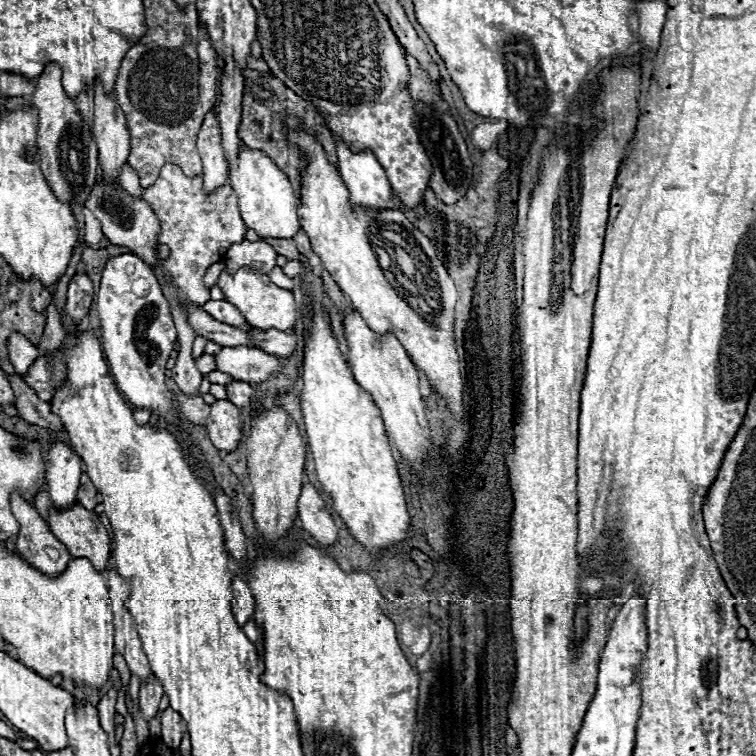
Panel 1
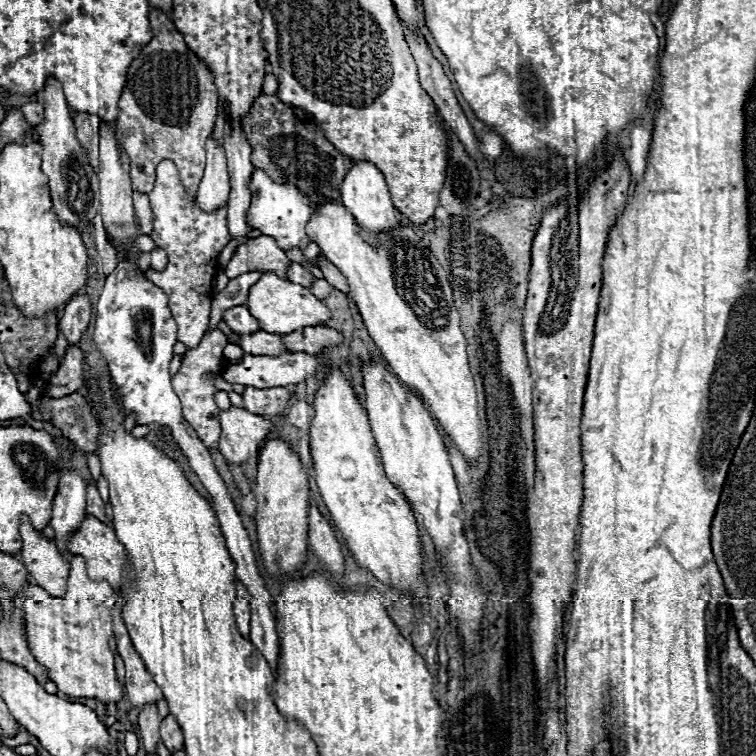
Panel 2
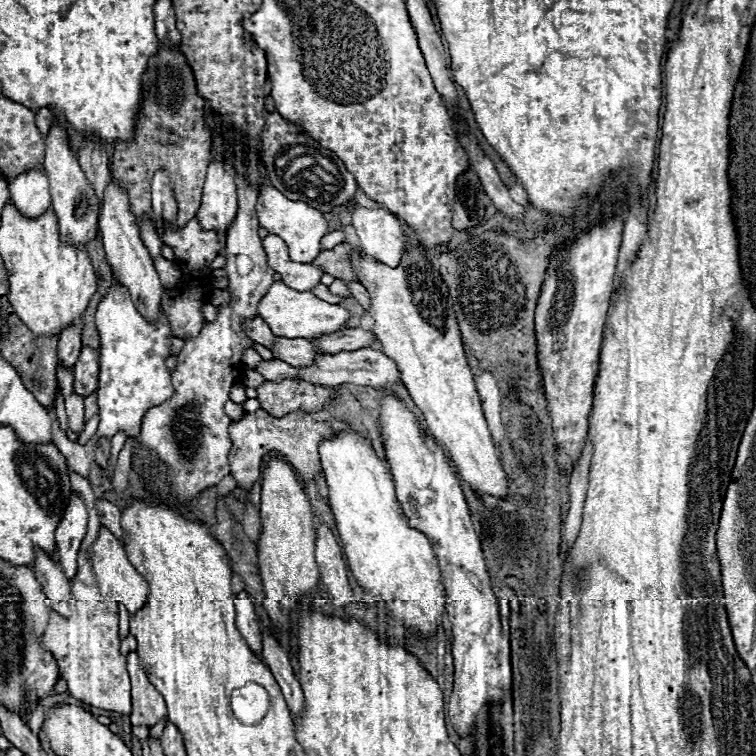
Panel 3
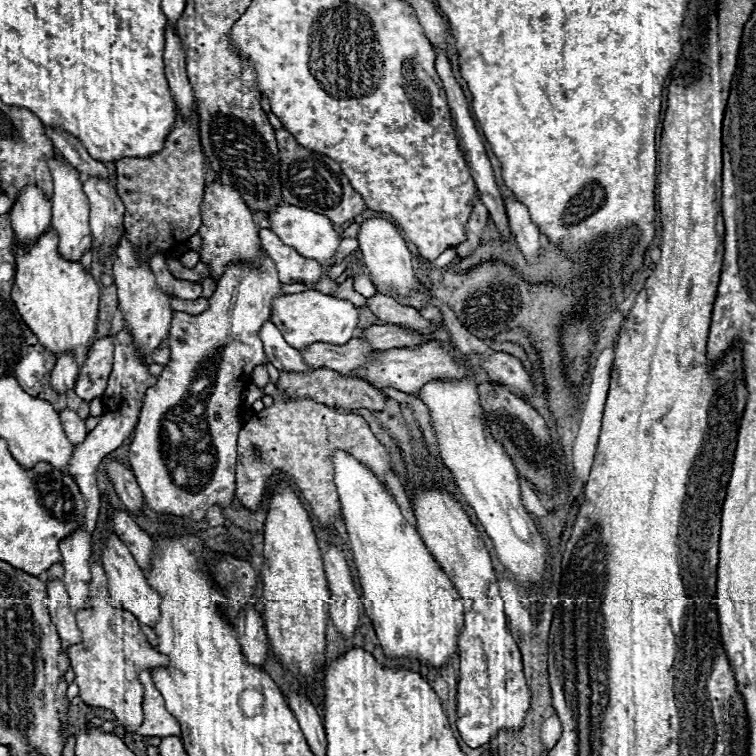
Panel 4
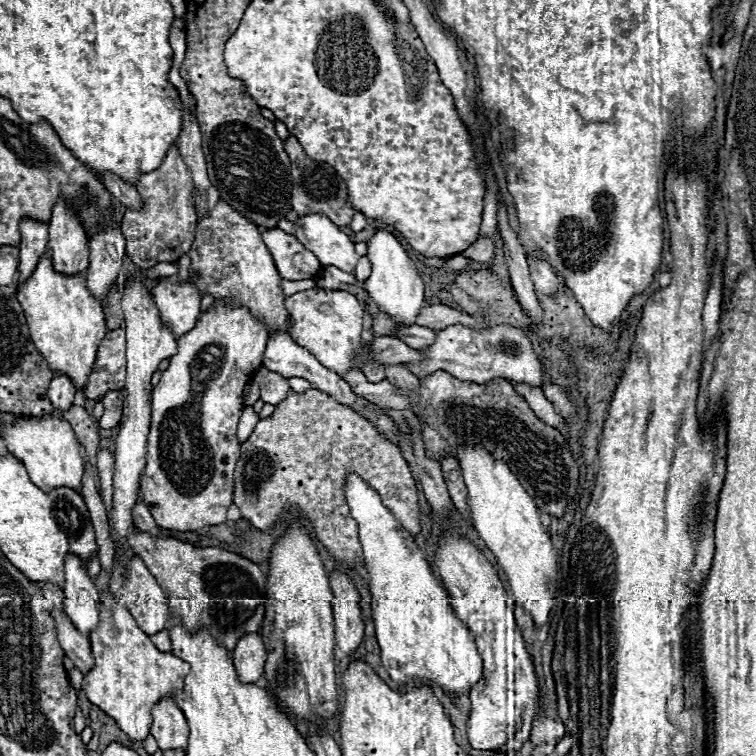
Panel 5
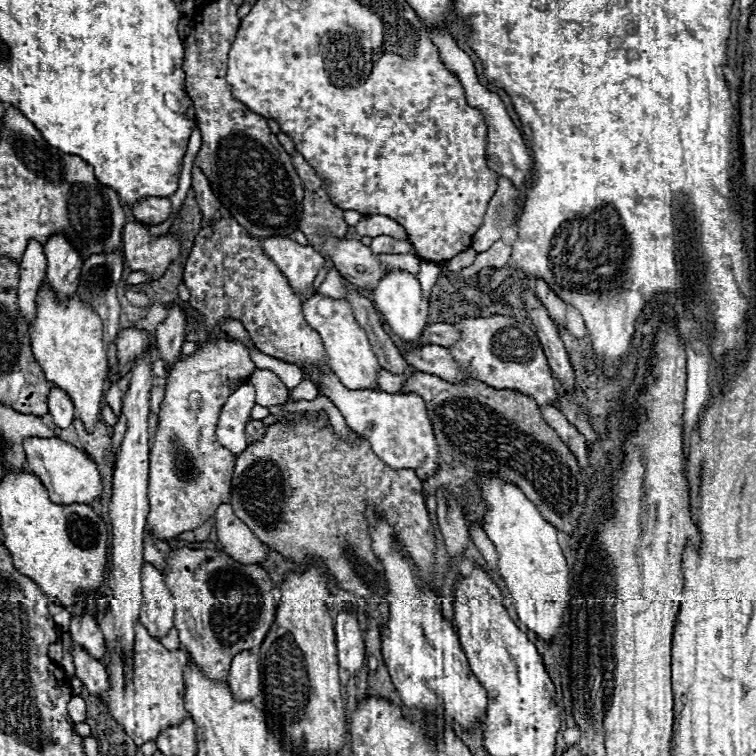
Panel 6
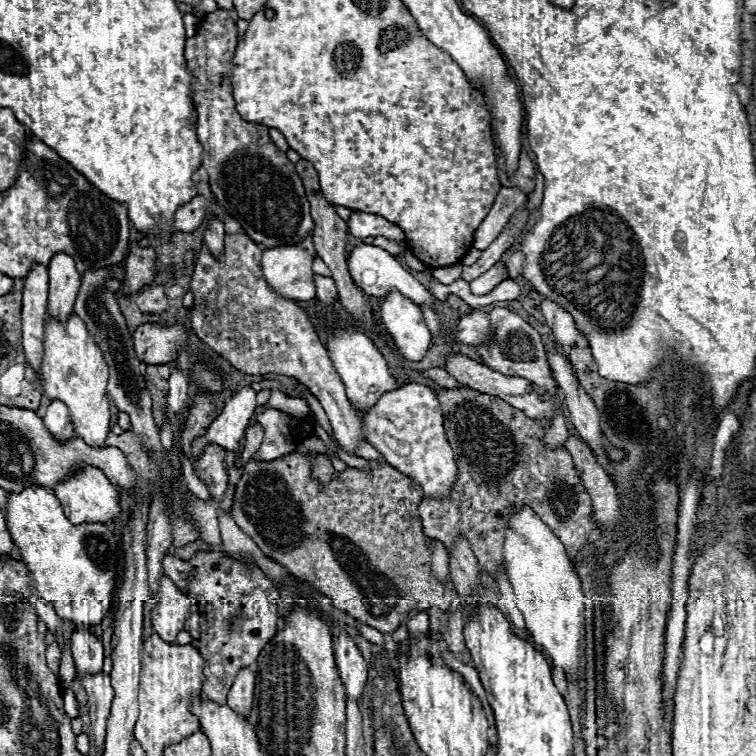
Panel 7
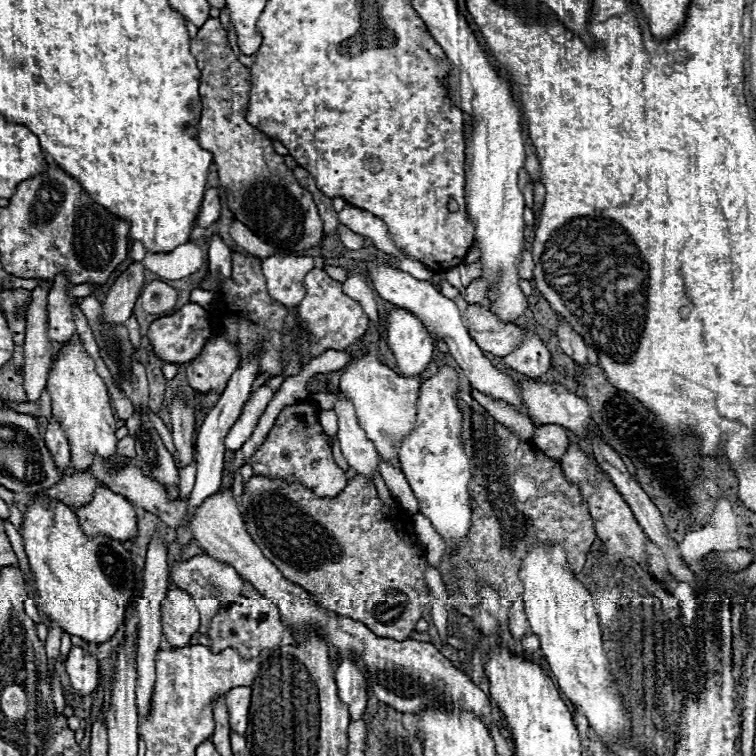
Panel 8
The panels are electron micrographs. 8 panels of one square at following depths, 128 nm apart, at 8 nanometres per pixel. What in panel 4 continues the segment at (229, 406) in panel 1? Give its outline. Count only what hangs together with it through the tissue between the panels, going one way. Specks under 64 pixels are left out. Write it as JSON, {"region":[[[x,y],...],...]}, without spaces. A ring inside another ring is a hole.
{"region":[[[269,382],[266,388],[262,388],[262,391],[266,395],[274,397],[274,404],[270,408],[264,408],[262,412],[256,412],[252,416],[252,420],[246,422],[238,434],[238,466],[236,466],[236,498],[238,498],[238,502],[248,510],[258,512],[260,502],[262,502],[264,494],[268,492],[268,488],[278,480],[286,480],[286,482],[292,482],[300,490],[300,494],[306,498],[306,502],[312,508],[312,514],[316,516],[320,526],[324,526],[326,530],[338,530],[340,520],[342,520],[342,506],[340,506],[340,498],[338,498],[338,492],[334,486],[334,462],[332,462],[334,452],[344,450],[344,452],[352,454],[384,486],[388,486],[386,476],[390,472],[396,474],[390,450],[374,436],[374,432],[370,430],[370,426],[366,424],[366,420],[360,414],[342,414],[342,412],[338,412],[338,408],[314,402],[310,398],[298,398],[298,396],[286,398],[284,392],[278,390],[272,382]]]}

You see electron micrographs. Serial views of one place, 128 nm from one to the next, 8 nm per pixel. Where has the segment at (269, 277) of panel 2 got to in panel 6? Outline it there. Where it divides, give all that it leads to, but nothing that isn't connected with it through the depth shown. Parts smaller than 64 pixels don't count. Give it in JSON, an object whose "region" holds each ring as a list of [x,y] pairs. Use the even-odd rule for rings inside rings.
{"region":[[[314,294],[312,298],[304,300],[302,310],[306,322],[320,334],[326,348],[326,356],[330,360],[330,368],[334,374],[338,374],[340,382],[350,390],[376,390],[378,372],[382,370],[382,366],[378,364],[364,330],[356,324],[350,304],[344,298],[330,300],[324,298],[322,294]]]}

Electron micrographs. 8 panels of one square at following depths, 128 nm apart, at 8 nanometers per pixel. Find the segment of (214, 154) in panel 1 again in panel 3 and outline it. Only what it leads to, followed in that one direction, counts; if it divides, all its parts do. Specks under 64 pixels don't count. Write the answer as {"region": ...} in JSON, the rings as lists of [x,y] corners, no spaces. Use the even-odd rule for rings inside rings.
{"region":[[[222,162],[208,166],[202,204],[198,208],[198,220],[204,230],[216,230],[228,234],[238,214],[238,192],[234,176],[230,176]]]}

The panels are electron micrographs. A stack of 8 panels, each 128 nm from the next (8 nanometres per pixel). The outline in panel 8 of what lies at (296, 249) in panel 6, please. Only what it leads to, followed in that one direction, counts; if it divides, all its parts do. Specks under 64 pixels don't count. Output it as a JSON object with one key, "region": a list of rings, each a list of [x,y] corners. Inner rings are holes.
{"region":[[[268,256],[262,260],[268,294],[284,306],[296,306],[304,298],[302,280],[312,268],[310,256]]]}

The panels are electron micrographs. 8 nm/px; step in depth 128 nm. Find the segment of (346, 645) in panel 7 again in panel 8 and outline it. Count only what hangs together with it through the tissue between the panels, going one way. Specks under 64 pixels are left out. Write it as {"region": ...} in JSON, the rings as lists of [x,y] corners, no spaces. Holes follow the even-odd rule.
{"region":[[[340,658],[336,670],[338,696],[350,712],[350,720],[360,720],[366,710],[366,682],[356,662],[350,658]]]}

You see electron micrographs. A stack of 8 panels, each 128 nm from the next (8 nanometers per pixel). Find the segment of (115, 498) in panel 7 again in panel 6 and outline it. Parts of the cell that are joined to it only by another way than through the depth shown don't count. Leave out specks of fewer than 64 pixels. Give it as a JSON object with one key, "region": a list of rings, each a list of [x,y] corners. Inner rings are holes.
{"region":[[[28,438],[24,450],[28,454],[28,466],[32,466],[32,472],[48,488],[52,502],[90,506],[102,498],[102,480],[96,464],[72,444],[60,438]]]}

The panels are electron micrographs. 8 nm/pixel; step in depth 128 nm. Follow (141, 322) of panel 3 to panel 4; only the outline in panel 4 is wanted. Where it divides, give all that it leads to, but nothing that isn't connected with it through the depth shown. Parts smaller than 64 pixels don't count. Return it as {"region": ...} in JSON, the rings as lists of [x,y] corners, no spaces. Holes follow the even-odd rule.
{"region":[[[122,328],[118,334],[112,334],[112,336],[114,336],[114,366],[108,378],[108,388],[102,396],[104,414],[100,416],[100,424],[92,432],[88,432],[84,444],[74,448],[74,456],[70,462],[70,476],[76,480],[76,484],[80,486],[80,492],[86,498],[86,530],[90,536],[96,530],[98,512],[100,512],[100,494],[96,488],[96,468],[104,456],[114,452],[134,432],[134,426],[138,422],[138,414],[142,408],[142,398],[146,390],[156,384],[156,378],[148,374],[146,362],[136,356],[128,330]]]}

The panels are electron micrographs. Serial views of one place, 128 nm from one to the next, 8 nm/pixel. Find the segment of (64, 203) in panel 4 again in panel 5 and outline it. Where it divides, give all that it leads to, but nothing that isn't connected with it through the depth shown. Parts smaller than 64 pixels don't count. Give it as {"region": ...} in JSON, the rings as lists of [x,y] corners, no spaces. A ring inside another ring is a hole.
{"region":[[[58,202],[50,218],[48,254],[52,268],[64,276],[80,276],[88,268],[88,238],[72,210]]]}

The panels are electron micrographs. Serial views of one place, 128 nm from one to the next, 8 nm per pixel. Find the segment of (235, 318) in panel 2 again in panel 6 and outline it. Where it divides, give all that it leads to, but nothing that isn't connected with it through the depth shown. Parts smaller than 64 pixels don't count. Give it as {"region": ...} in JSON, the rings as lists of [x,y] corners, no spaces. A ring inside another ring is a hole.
{"region":[[[328,374],[318,380],[320,394],[328,396],[336,408],[346,418],[348,426],[370,442],[372,450],[378,458],[382,458],[390,468],[404,470],[410,468],[416,472],[420,480],[428,480],[438,470],[440,448],[434,438],[432,422],[426,410],[424,400],[414,392],[396,392],[388,394],[382,390],[348,390],[336,378],[336,374]]]}

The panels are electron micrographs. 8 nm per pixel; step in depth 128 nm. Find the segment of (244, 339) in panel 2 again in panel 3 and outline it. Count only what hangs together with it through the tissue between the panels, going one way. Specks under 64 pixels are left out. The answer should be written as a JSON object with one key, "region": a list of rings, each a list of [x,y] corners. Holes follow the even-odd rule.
{"region":[[[276,338],[272,352],[274,358],[298,368],[312,366],[314,360],[320,356],[316,346],[306,338]]]}

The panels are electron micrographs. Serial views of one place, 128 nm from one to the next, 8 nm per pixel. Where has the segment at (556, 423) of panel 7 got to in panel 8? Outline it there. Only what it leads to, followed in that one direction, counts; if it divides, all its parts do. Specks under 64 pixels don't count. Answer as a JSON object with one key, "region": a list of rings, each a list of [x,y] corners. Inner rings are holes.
{"region":[[[550,424],[550,426],[542,426],[534,430],[534,444],[550,458],[554,460],[562,460],[562,456],[566,454],[568,448],[568,438],[566,438],[566,430],[562,426]]]}

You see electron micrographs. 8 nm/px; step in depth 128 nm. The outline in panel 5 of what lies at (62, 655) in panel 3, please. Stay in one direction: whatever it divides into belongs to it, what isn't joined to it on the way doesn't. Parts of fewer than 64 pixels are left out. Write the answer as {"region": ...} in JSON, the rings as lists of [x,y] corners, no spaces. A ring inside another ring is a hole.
{"region":[[[102,598],[98,604],[100,624],[90,634],[96,666],[84,676],[88,682],[84,692],[92,704],[116,720],[122,732],[132,740],[144,740],[150,734],[152,708],[164,698],[174,698],[176,690],[184,688],[188,664],[172,652],[160,652],[124,606],[116,604],[116,612],[110,606],[108,598]]]}

